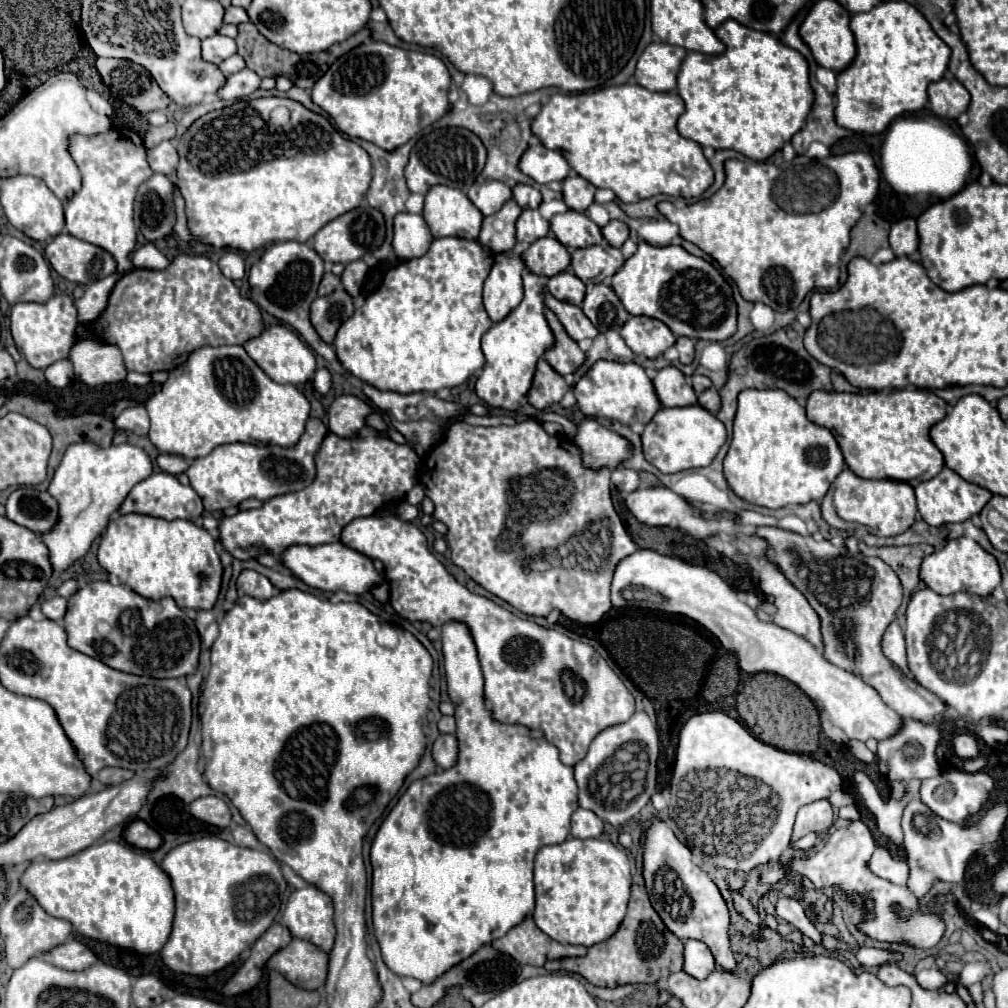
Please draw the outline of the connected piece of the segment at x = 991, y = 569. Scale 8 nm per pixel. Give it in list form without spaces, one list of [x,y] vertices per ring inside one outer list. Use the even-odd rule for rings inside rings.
[[[961,536],[957,540],[949,540],[945,548],[933,552],[923,560],[921,580],[937,594],[971,592],[977,596],[989,596],[1001,584],[1001,570],[993,554],[989,554],[973,538]]]

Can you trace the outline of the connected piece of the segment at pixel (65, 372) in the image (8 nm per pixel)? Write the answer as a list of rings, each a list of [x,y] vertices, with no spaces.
[[[69,358],[65,360],[59,360],[55,364],[51,364],[47,370],[45,370],[45,378],[51,386],[55,388],[65,388],[70,381],[74,378],[73,365]]]

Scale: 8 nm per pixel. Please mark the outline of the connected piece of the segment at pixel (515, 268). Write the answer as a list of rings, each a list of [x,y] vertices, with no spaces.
[[[513,252],[495,254],[493,268],[483,288],[483,304],[493,322],[503,320],[513,308],[519,306],[523,298],[523,280],[521,280],[523,270],[525,262],[521,254]]]

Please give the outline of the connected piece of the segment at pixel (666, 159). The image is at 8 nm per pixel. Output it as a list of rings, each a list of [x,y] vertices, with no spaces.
[[[625,84],[599,92],[553,94],[539,116],[533,118],[531,128],[543,146],[561,150],[579,176],[587,178],[595,188],[613,190],[621,202],[639,202],[657,194],[697,198],[713,184],[713,170],[703,156],[703,148],[677,132],[675,124],[683,110],[685,104],[675,92],[649,92],[639,84]]]

